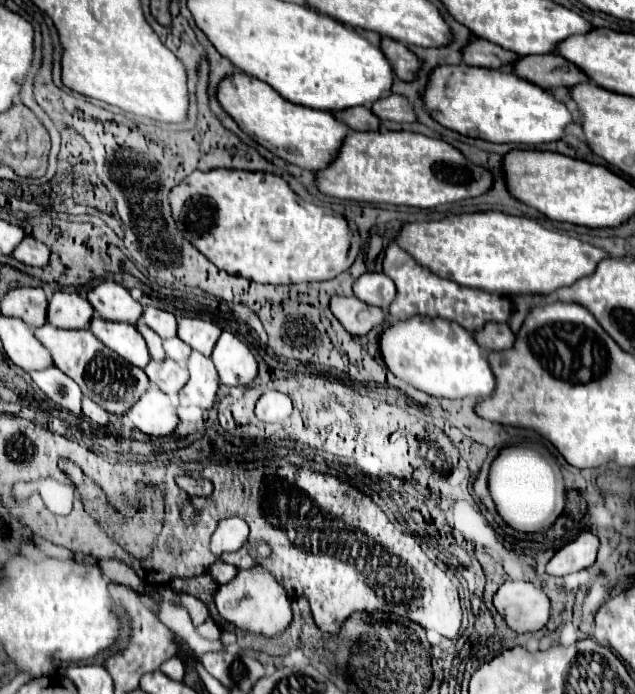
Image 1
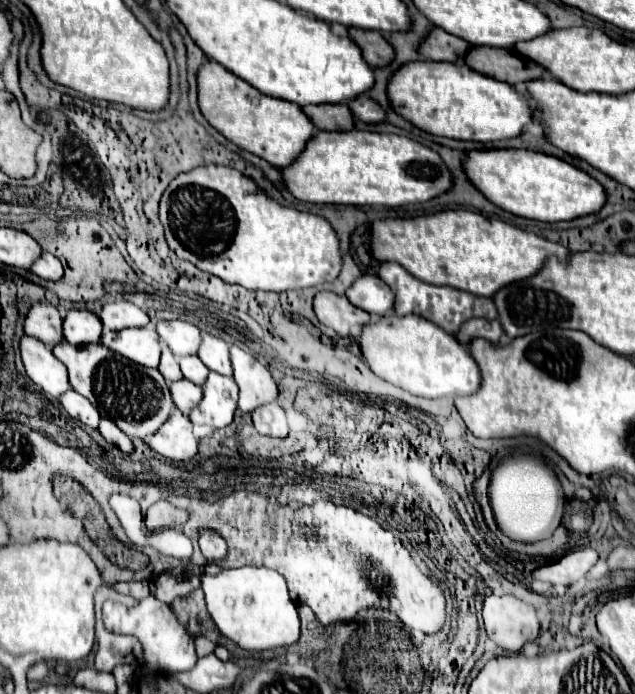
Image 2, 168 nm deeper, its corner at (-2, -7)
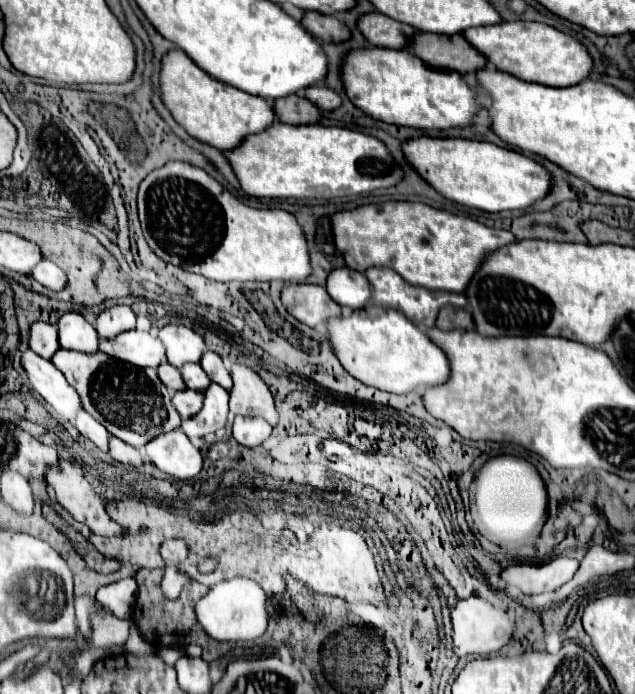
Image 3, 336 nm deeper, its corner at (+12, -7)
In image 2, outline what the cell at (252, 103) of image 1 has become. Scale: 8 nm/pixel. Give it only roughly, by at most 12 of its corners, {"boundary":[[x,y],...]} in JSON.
{"boundary":[[216,61],[198,105],[228,141],[274,167],[318,131],[298,105],[260,93]]}

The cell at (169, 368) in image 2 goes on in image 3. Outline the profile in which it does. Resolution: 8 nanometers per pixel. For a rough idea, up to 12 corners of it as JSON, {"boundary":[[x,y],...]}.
{"boundary":[[161,362],[157,375],[169,390],[186,388],[180,371]]}

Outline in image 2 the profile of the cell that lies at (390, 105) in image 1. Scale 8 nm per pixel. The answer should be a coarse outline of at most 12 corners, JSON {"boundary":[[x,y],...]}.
{"boundary":[[368,95],[348,101],[352,115],[364,123],[386,121]]}

